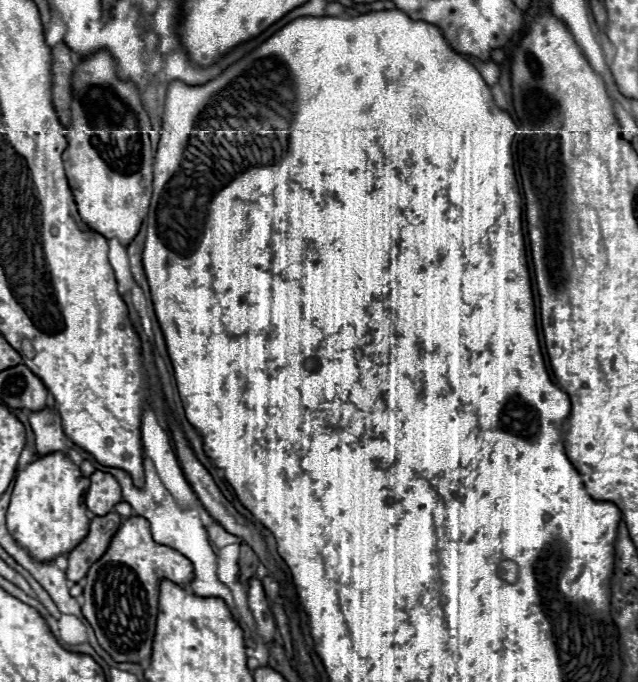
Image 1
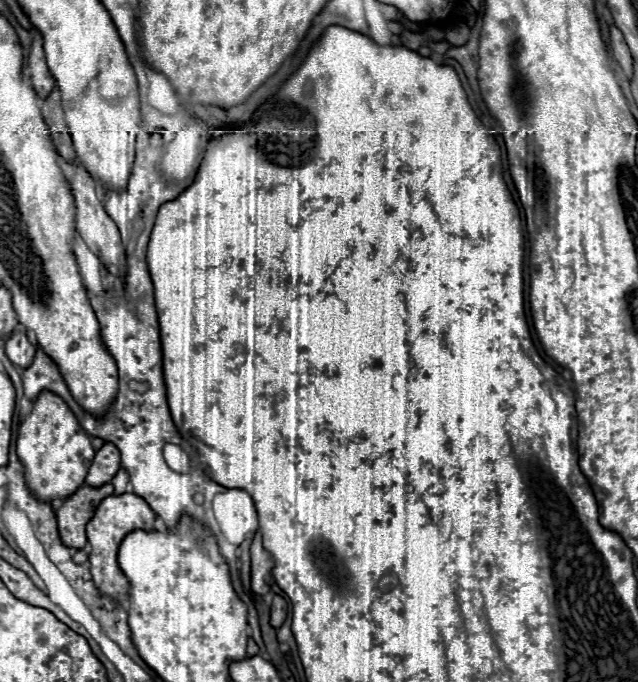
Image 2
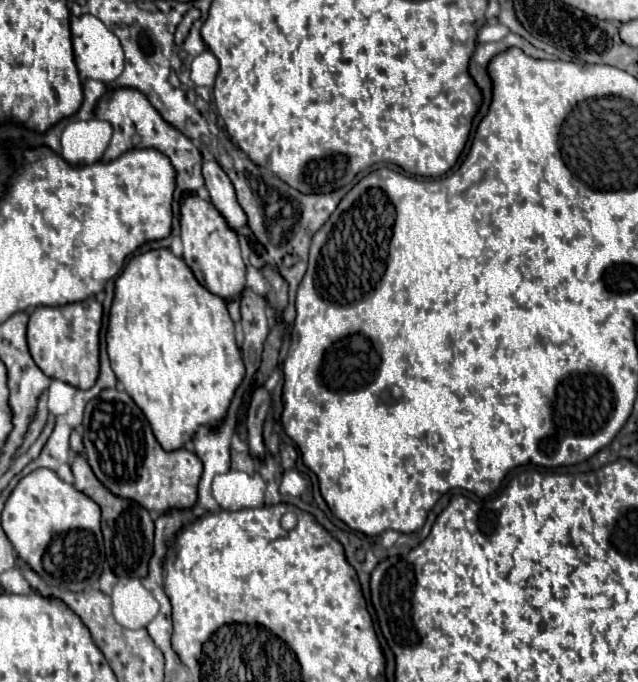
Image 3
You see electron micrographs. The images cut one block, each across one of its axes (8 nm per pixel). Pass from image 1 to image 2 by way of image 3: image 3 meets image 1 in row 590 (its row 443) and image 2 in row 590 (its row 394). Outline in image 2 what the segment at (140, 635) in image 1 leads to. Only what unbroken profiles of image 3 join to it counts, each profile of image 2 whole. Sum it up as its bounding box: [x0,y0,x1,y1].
[86,492,156,604]

